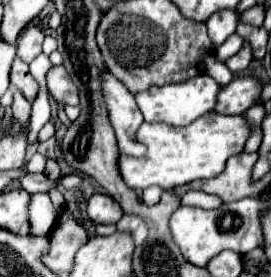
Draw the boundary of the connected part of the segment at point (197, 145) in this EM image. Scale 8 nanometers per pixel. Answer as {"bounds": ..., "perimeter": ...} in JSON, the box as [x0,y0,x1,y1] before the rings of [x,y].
{"bounds":[118,111,252,191],"perimeter":[[[216,111],[198,117],[186,127],[142,123],[138,129],[138,141],[148,147],[146,155],[140,159],[120,155],[118,167],[126,185],[136,191],[142,191],[150,185],[158,185],[162,189],[180,187],[196,179],[216,177],[224,169],[228,157],[244,151],[250,133],[252,127],[244,115],[220,115]]]}

